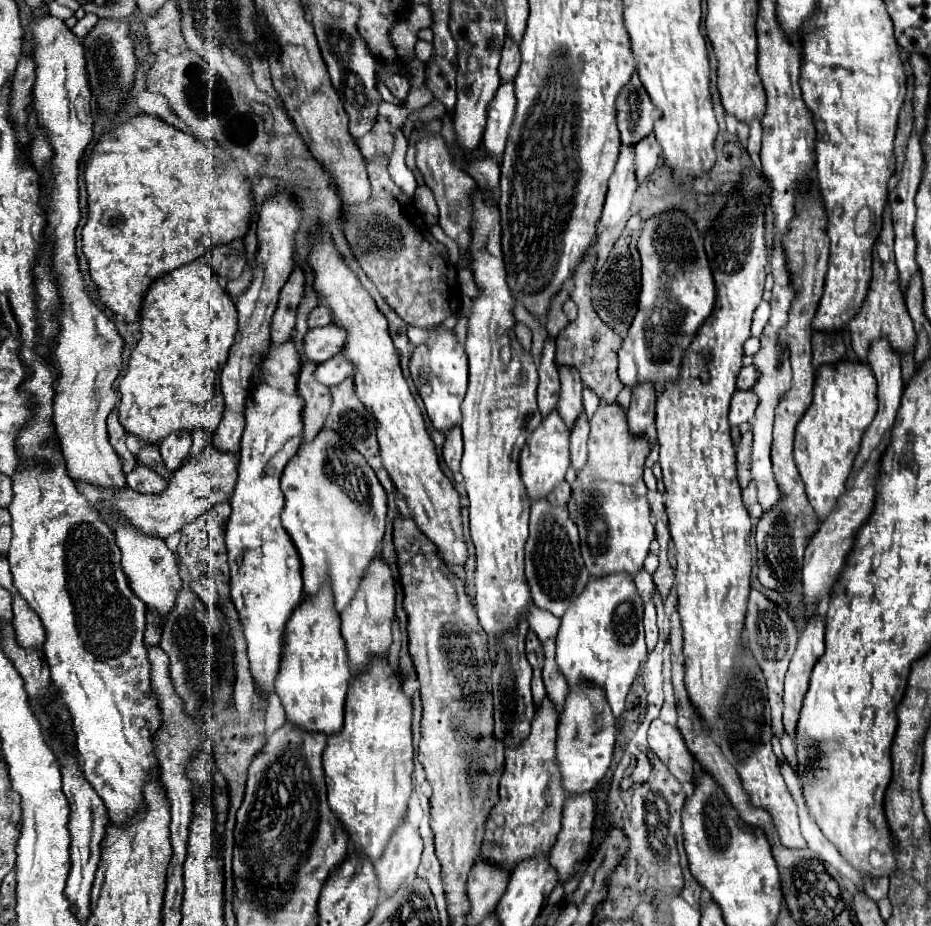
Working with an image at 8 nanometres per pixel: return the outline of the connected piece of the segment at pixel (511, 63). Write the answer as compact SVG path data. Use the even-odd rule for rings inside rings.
M506 40L504 50L502 50L502 60L500 60L500 80L502 82L512 82L516 72L520 68L520 48L518 44L512 44L512 40Z

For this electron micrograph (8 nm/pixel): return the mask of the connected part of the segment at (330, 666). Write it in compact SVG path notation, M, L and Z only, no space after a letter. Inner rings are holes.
M320 592L312 600L304 598L286 624L284 638L284 664L280 664L280 676L276 676L276 694L286 710L286 722L294 724L302 732L324 734L326 738L338 734L344 724L344 704L348 690L348 658L344 648L344 638L340 634L340 614L332 608L332 596Z

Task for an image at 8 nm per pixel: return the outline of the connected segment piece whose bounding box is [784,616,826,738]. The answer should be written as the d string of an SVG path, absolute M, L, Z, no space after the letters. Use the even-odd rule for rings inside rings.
M814 616L806 630L798 638L796 652L790 660L790 668L786 672L786 684L784 684L784 728L794 738L796 732L796 720L800 714L800 704L804 698L804 692L808 690L810 672L816 664L816 660L824 654L824 618Z

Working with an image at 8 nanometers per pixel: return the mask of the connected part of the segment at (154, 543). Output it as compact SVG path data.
M116 524L112 526L112 530L116 534L118 548L122 550L122 568L126 572L126 576L128 576L128 582L130 582L132 590L136 592L136 596L148 608L154 608L158 612L158 618L162 622L166 612L170 612L170 608L174 606L176 592L178 592L178 588L182 584L182 580L178 576L178 566L176 566L176 558L174 558L172 550L160 538L140 536L140 532L132 532L130 528L116 528Z

